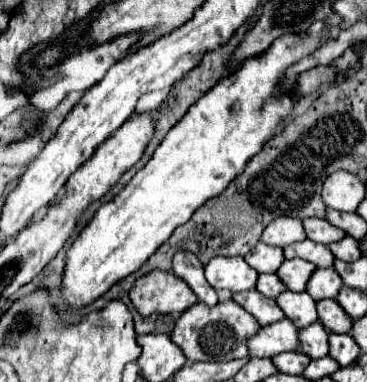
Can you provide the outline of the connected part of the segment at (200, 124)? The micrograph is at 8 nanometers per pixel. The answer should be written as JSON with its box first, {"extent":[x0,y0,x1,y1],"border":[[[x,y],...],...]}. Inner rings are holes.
{"extent":[61,23,339,309],"border":[[[315,23],[301,35],[283,35],[273,41],[265,55],[245,61],[241,69],[221,79],[191,105],[187,115],[155,149],[149,163],[135,173],[123,191],[97,209],[89,225],[67,249],[61,281],[65,305],[81,309],[105,295],[117,281],[135,273],[169,239],[173,229],[189,221],[207,199],[225,191],[229,181],[261,151],[297,103],[291,95],[273,97],[285,67],[313,53],[313,47],[321,47],[325,39],[337,35],[339,27],[327,29],[323,23]]]}

